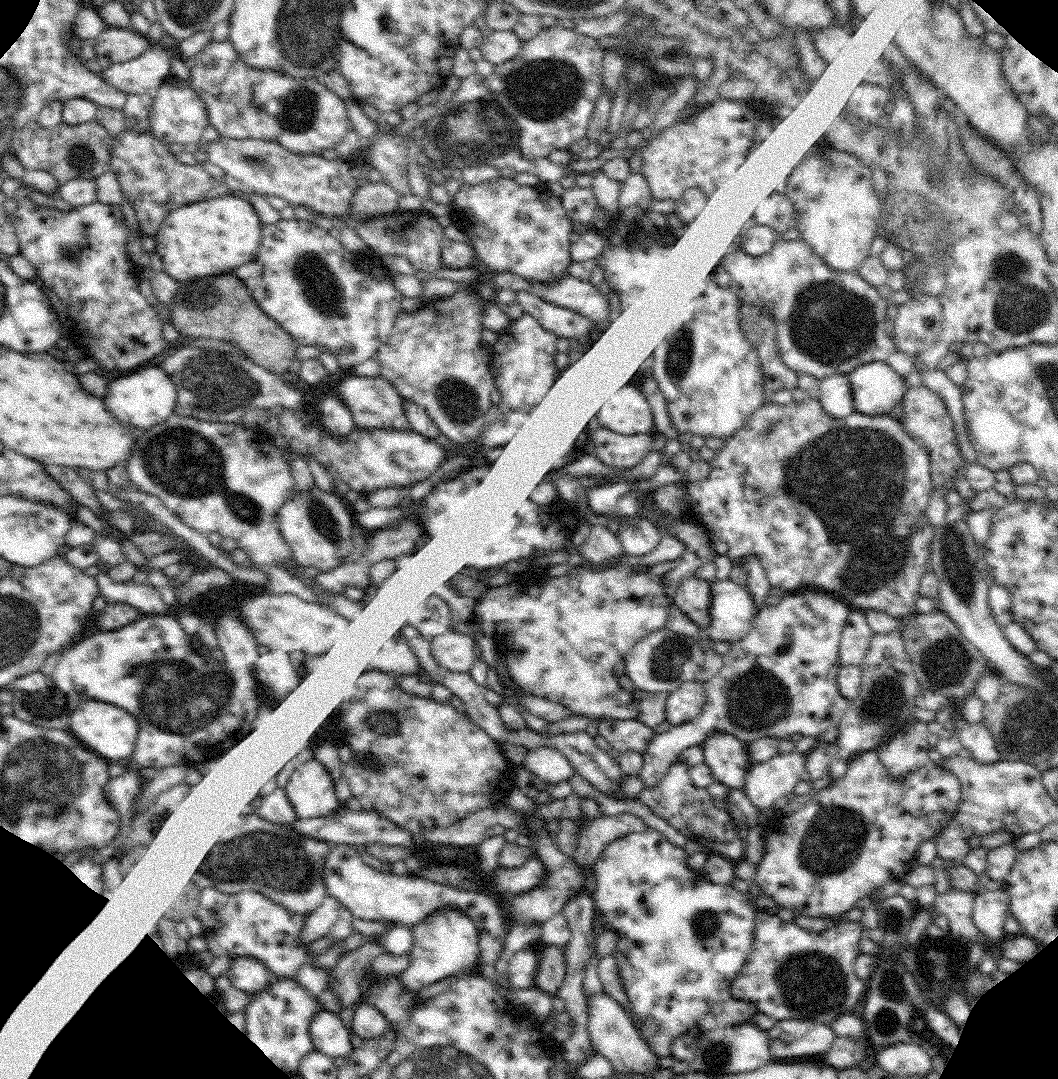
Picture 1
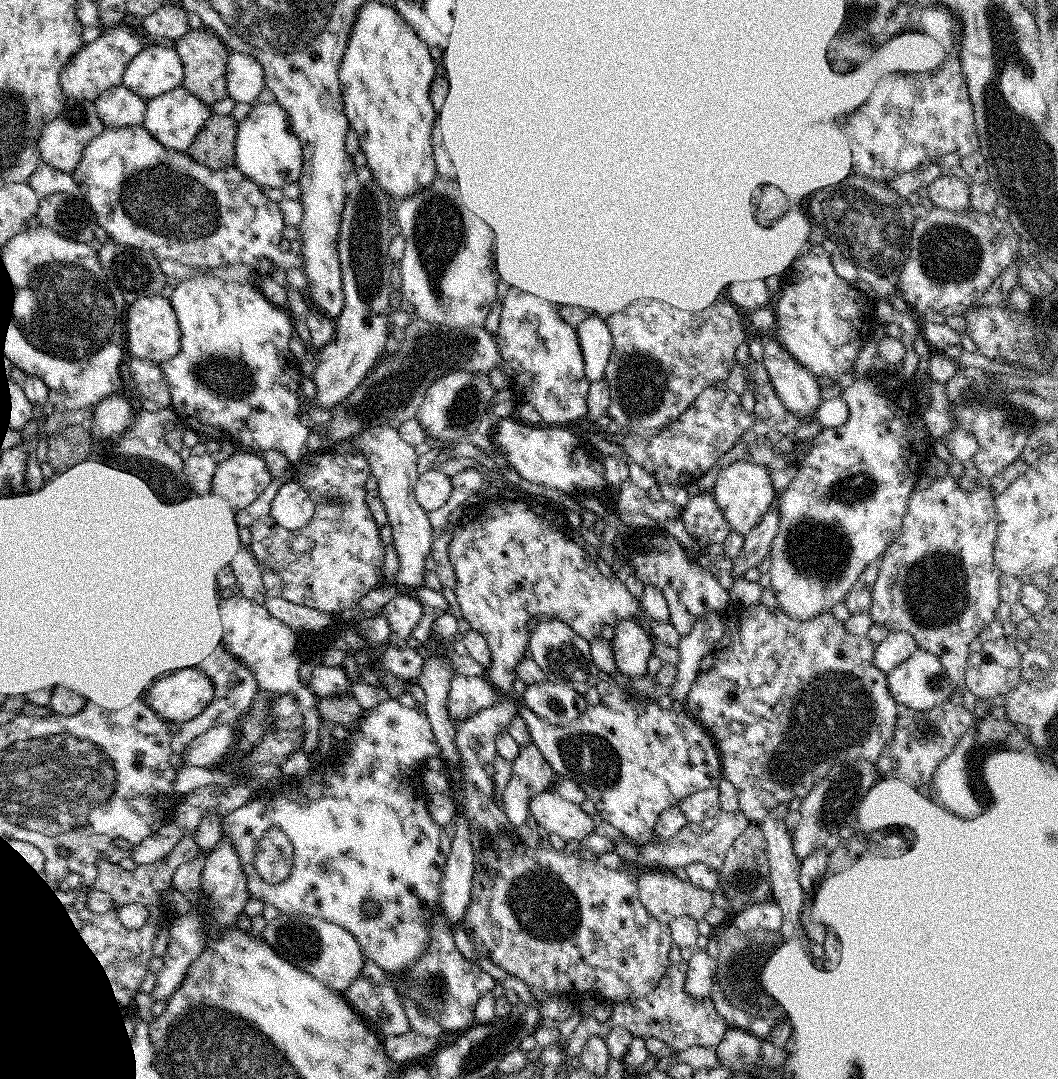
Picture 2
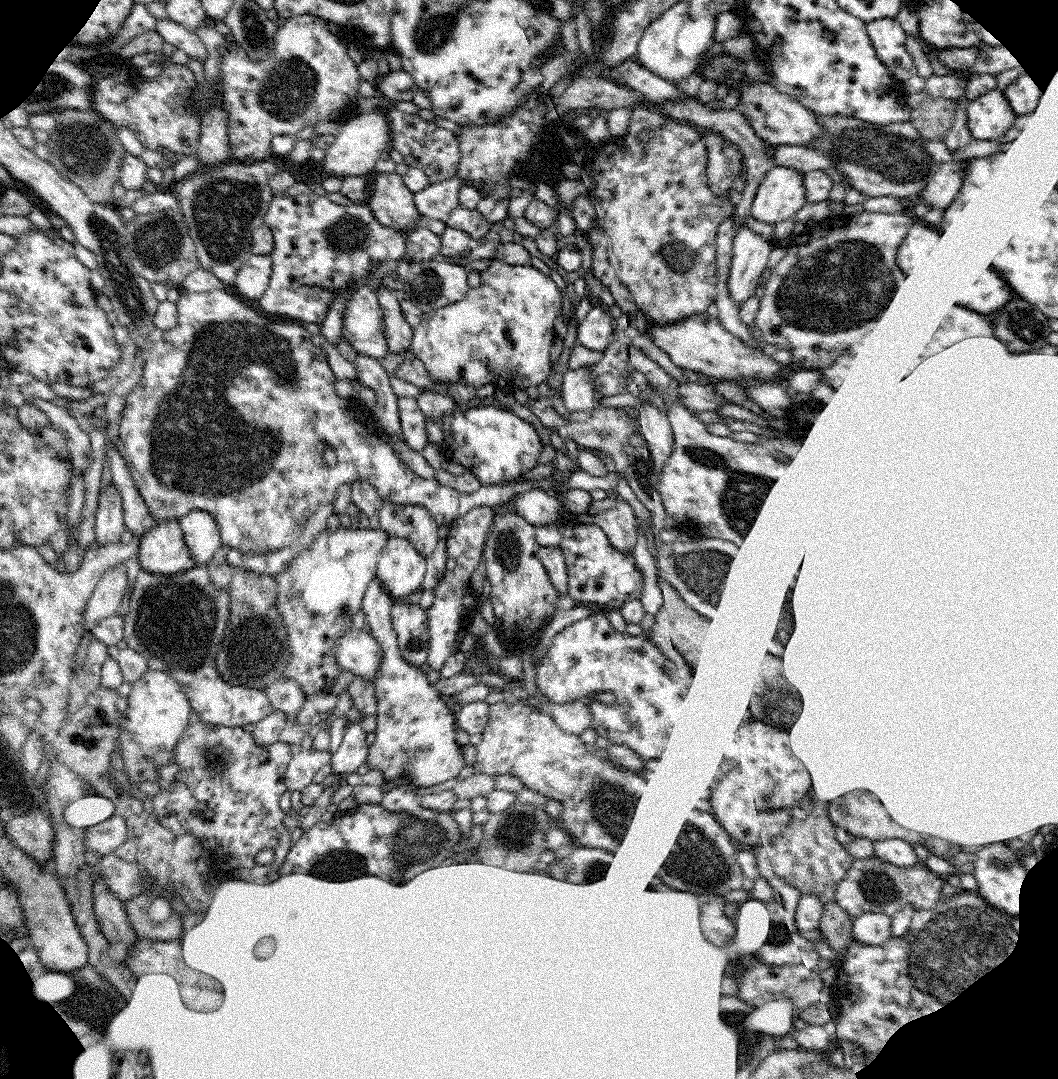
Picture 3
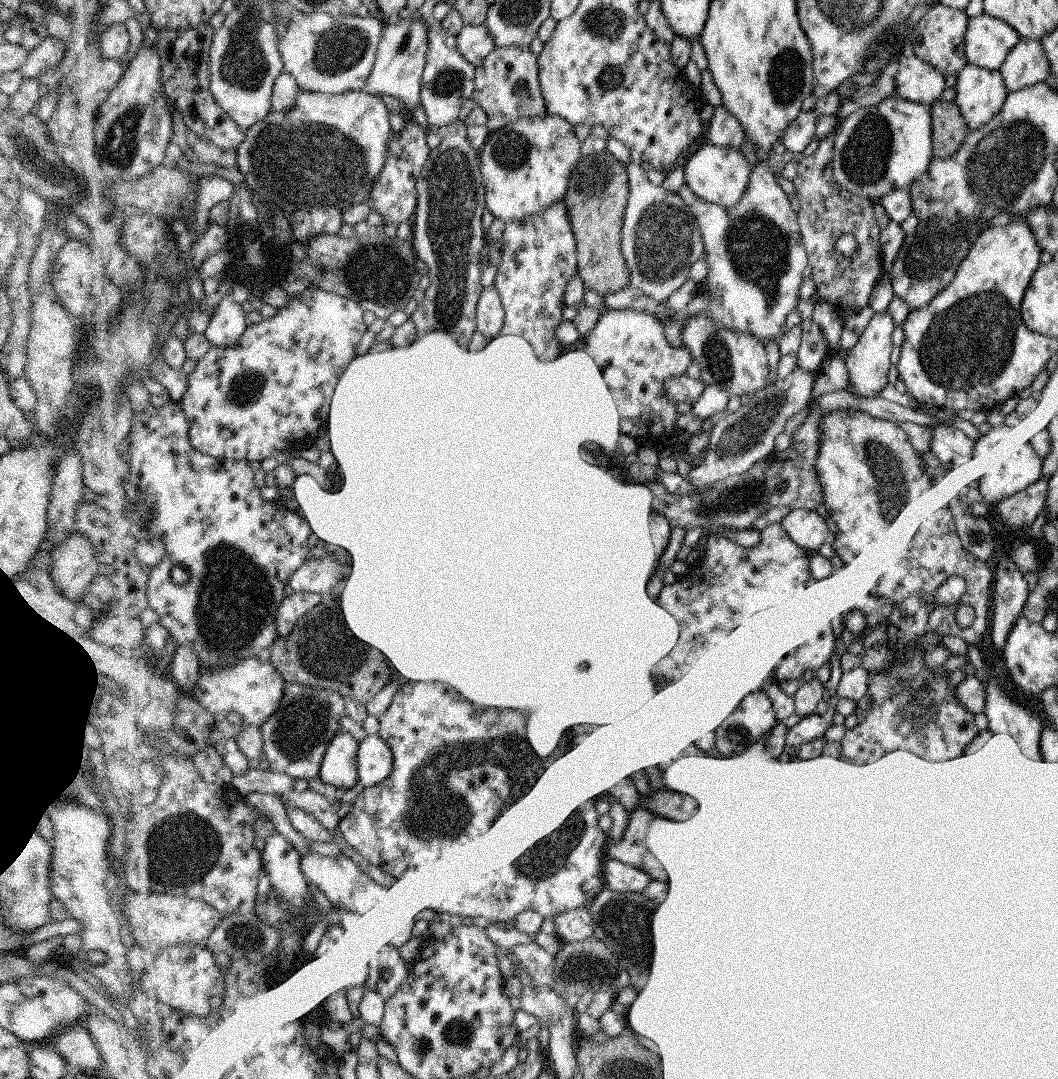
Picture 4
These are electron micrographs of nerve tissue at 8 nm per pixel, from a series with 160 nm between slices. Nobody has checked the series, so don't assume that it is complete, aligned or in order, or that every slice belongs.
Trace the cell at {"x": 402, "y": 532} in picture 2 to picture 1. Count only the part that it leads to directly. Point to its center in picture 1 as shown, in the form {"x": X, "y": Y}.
{"x": 291, "y": 627}

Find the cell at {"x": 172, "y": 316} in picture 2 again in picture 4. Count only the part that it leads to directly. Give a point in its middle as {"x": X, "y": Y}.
{"x": 1046, "y": 303}

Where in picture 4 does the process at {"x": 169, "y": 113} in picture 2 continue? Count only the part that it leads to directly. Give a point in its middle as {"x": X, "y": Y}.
{"x": 979, "y": 92}

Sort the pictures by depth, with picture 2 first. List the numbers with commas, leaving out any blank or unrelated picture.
2, 1, 3, 4

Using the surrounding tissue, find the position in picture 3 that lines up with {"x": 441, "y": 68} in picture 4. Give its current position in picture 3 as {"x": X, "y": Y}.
{"x": 784, "y": 940}

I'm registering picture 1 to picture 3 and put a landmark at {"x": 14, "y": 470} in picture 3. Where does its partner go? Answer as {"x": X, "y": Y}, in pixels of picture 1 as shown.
{"x": 1024, "y": 421}

